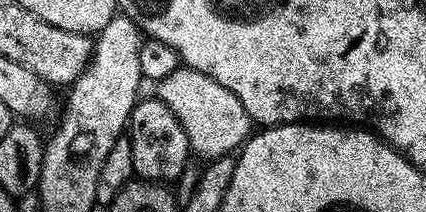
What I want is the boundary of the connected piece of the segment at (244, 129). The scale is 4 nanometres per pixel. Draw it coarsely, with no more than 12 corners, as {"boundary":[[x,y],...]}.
{"boundary":[[181,67],[157,83],[192,154],[234,154],[253,132],[241,99]]}

